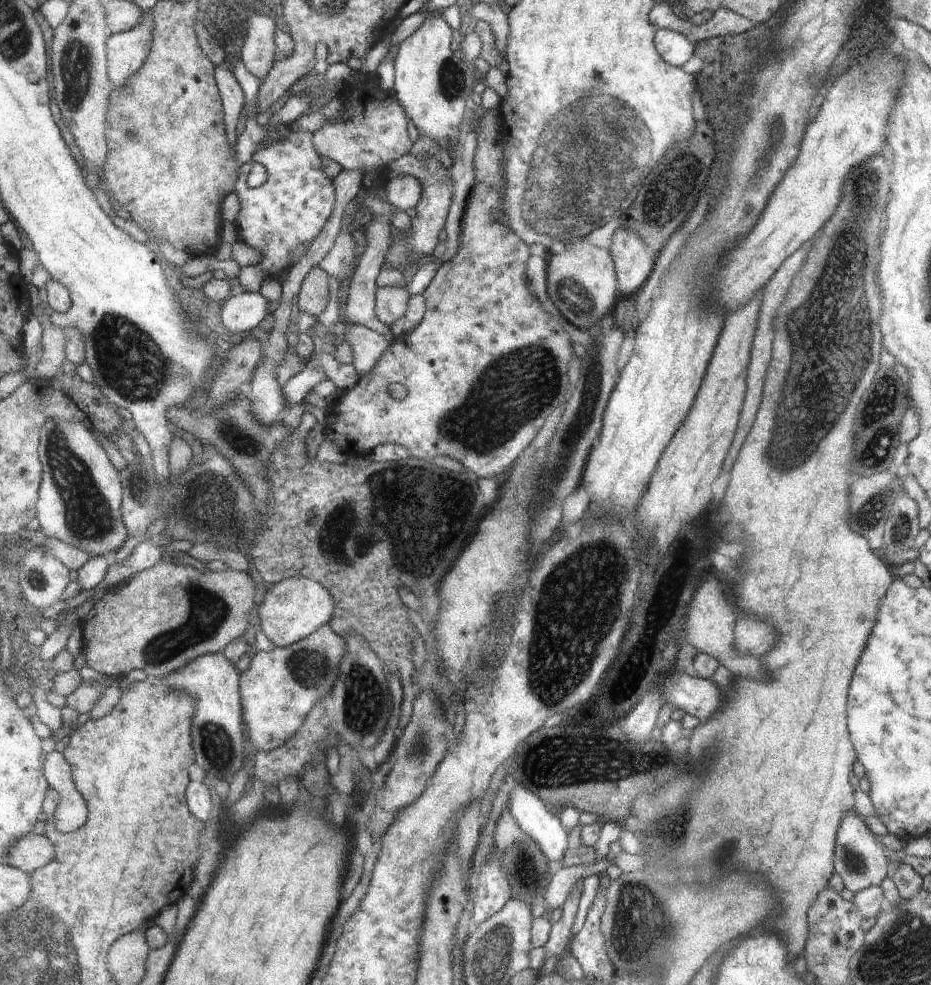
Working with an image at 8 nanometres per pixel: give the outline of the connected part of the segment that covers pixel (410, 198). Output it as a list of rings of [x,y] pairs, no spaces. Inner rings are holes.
[[[406,174],[385,179],[382,189],[384,199],[400,211],[417,207],[422,198],[422,184]]]

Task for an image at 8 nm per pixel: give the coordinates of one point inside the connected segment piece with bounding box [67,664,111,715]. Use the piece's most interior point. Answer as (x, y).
(94, 685)

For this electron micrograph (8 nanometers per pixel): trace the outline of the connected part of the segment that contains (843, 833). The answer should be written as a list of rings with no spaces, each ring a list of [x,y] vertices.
[[[851,813],[844,816],[838,838],[835,840],[835,868],[836,874],[842,878],[844,889],[856,893],[868,886],[879,886],[880,882],[886,878],[886,874],[890,874],[884,848],[880,846],[876,836],[866,828],[866,824]]]

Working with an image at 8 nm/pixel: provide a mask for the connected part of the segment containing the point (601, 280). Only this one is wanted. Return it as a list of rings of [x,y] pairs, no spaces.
[[[584,239],[568,246],[566,250],[552,251],[547,257],[546,282],[551,302],[561,313],[561,316],[579,330],[587,331],[608,314],[616,300],[616,276],[614,264],[608,254]]]

